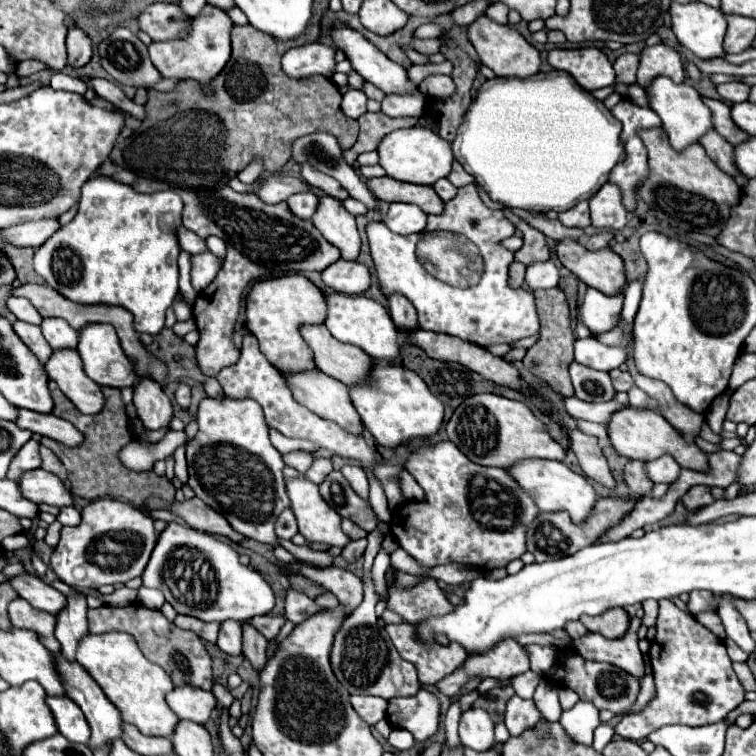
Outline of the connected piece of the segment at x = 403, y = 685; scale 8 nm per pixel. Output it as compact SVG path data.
M377 521L379 525L367 535L367 549L365 549L365 569L363 569L363 589L365 589L365 599L363 603L349 613L345 623L341 625L339 633L335 635L335 643L331 649L331 663L333 663L333 673L339 679L339 683L351 693L359 695L377 695L383 699L391 697L409 697L421 689L421 683L417 679L415 667L401 659L395 645L391 643L389 635L383 629L383 623L375 615L375 603L377 603L377 593L371 583L371 565L377 555L377 545L381 545L381 539L385 533L389 533L389 523Z

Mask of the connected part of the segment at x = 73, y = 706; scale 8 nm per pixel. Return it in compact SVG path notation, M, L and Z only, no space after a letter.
M47 697L47 703L53 711L57 729L61 735L69 737L69 741L77 741L77 743L87 743L91 733L89 733L89 725L85 721L85 715L81 713L81 709L77 709L77 703L69 697Z

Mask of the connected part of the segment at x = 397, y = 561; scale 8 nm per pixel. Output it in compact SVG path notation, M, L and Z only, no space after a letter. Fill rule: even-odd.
M397 549L391 553L391 563L395 569L405 571L405 573L415 573L415 575L423 575L429 573L429 567L423 567L419 561L415 561L411 555L407 555L403 549Z

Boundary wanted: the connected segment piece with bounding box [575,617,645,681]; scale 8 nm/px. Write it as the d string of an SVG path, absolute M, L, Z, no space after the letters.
M633 617L629 631L625 633L623 639L611 641L599 633L589 633L583 639L575 641L575 649L579 655L583 655L589 661L605 661L605 663L617 665L619 669L627 671L637 681L641 681L645 675L645 663L637 645L639 627L641 627L641 619Z

